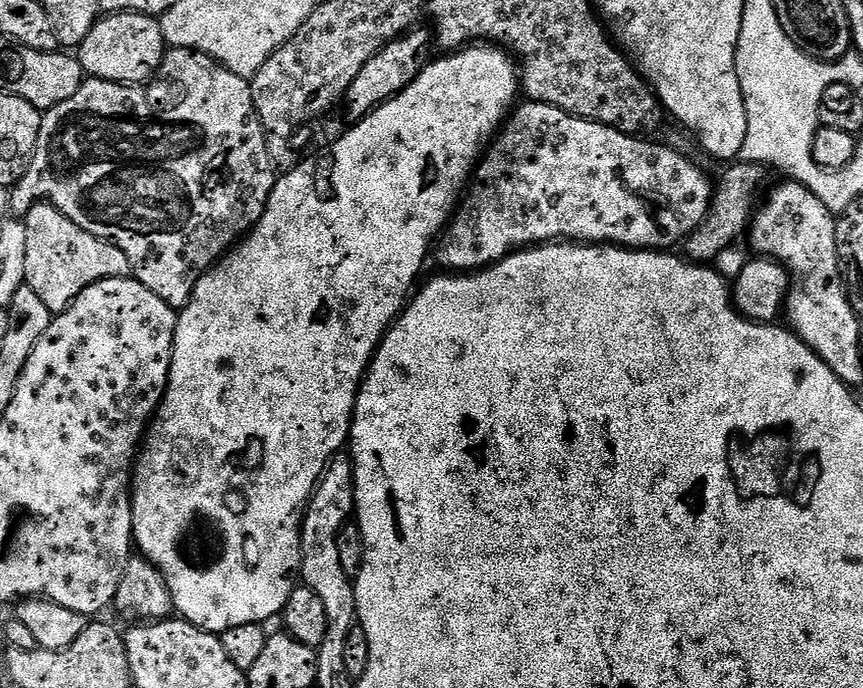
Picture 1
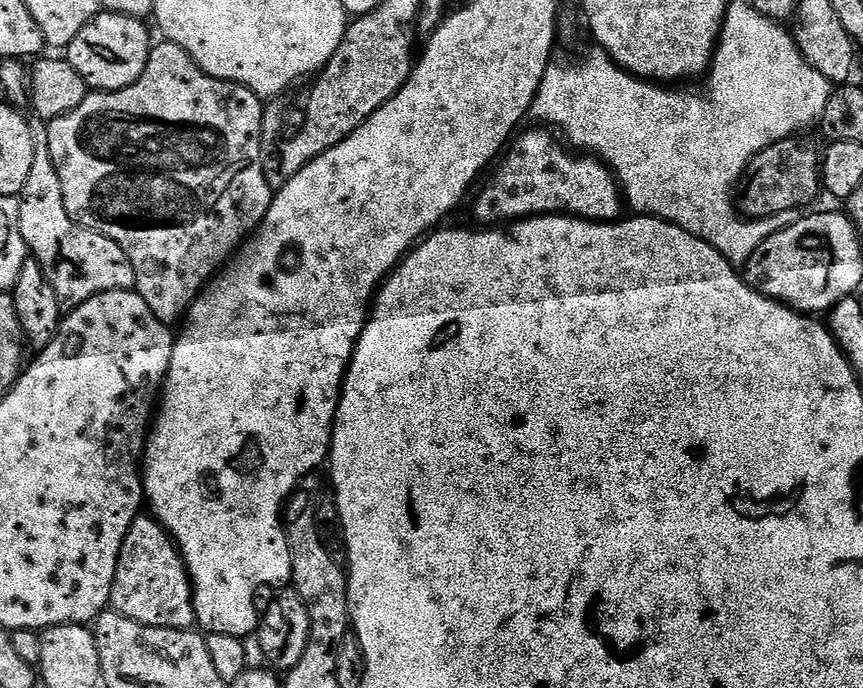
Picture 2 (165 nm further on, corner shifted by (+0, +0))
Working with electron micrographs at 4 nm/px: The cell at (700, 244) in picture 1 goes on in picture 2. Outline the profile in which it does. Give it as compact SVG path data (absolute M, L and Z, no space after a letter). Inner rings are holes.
M800 138L779 140L766 146L746 166L740 176L738 196L741 196L739 211L747 219L764 222L767 216L780 216L795 208L807 209L816 195L821 195L820 162L822 156Z

